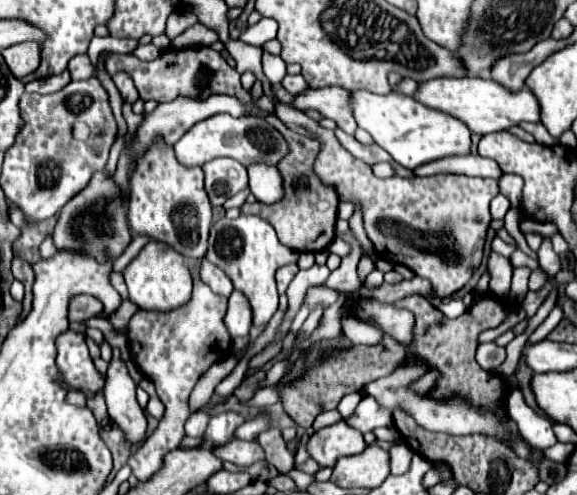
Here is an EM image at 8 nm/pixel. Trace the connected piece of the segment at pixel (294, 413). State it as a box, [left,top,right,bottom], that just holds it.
[281,336,409,428]

